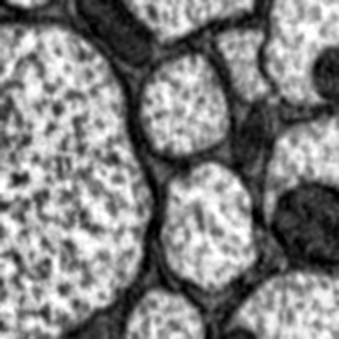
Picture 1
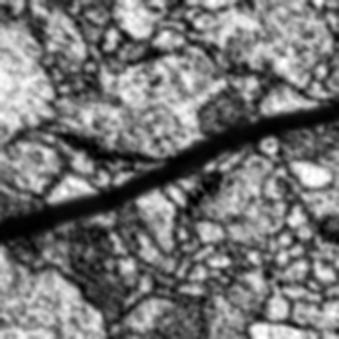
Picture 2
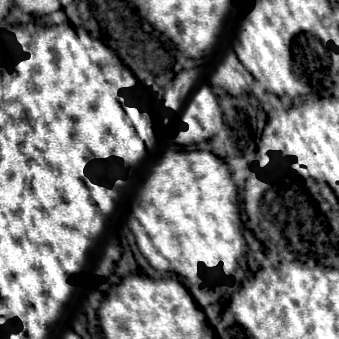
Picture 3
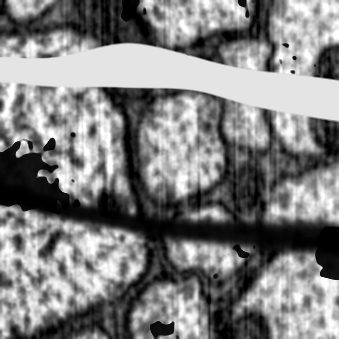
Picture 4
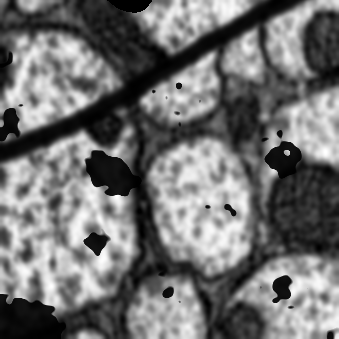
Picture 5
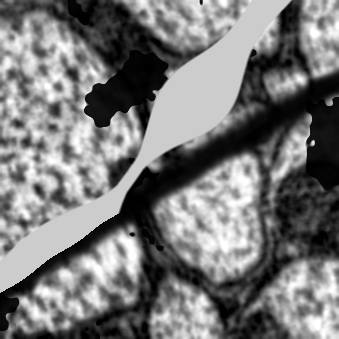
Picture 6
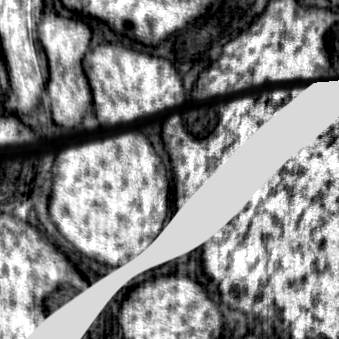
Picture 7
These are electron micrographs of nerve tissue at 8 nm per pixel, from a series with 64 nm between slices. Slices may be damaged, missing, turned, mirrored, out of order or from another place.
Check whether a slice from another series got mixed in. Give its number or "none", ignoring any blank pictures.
2

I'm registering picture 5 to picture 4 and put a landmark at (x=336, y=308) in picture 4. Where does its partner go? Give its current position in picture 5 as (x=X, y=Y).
(x=327, y=305)

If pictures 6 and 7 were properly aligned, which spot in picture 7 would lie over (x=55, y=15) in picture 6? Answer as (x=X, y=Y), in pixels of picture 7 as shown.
(x=266, y=15)

